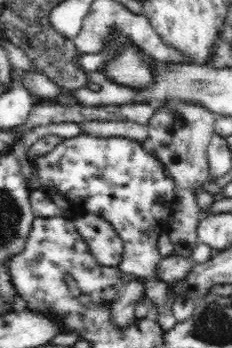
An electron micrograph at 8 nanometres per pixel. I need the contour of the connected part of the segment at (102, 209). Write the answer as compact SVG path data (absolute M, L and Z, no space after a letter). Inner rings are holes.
M81 133L73 138L65 138L48 154L36 156L33 161L34 173L46 189L56 191L70 199L73 204L81 204L84 212L96 214L112 224L123 244L123 254L119 268L125 274L132 274L135 278L142 278L144 293L152 301L157 314L157 323L163 332L172 330L176 317L172 306L176 300L172 284L156 277L156 268L162 256L158 251L157 240L166 232L166 222L171 209L170 202L175 198L175 183L168 170L157 157L144 149L138 141L117 136L96 137Z

